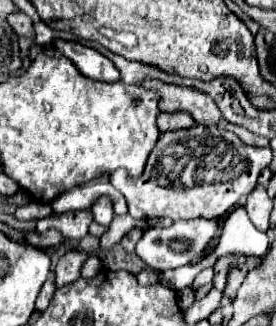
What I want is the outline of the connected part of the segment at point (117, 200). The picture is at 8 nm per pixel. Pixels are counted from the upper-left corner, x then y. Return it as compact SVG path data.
M100 182L100 184L90 184L90 186L78 186L74 190L68 190L64 194L60 194L50 206L54 214L64 214L70 210L90 210L92 204L102 198L108 196L114 204L114 214L126 214L126 200L120 192L114 190L112 184L108 182Z

